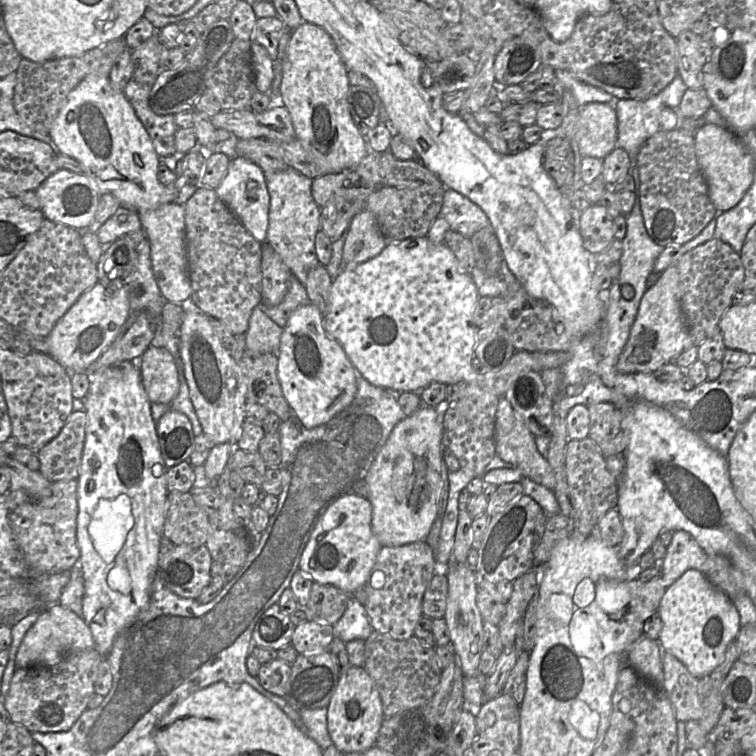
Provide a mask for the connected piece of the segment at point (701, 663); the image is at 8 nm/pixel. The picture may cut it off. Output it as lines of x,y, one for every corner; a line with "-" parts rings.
696,569
687,570
666,589
657,612
662,621
657,641
663,652
682,662
697,679
710,675
723,661
727,646
742,627
732,600

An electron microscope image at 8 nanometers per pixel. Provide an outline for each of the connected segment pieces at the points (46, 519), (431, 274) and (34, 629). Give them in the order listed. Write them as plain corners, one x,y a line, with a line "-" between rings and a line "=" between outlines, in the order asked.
77,479
56,481
51,484
51,494
39,503
18,504
9,513
9,522
18,546
28,563
41,573
70,571
78,563
80,550
77,544
=
427,236
407,238
388,242
377,256
363,263
348,264
342,270
332,282
330,308
323,317
323,325
343,347
358,376
394,393
420,392
432,383
472,383
502,397
519,373
541,372
567,362
569,354
562,351
517,351
501,370
476,373
471,362
479,330
473,321
478,298
471,276
459,269
445,243
433,243
=
54,604
41,611
37,621
27,631
17,652
16,668
53,666
68,654
87,649
94,649
94,639
83,617
77,616
60,604

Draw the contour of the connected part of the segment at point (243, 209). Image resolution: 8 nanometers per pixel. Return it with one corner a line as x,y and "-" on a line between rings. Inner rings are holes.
239,155
230,158
227,172
215,190
218,197
257,241
267,241
270,198
265,174
256,163

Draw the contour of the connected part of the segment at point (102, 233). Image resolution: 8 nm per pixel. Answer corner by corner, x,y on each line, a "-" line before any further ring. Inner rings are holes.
121,206
99,228
96,234
100,243
104,247
129,233
133,233
141,229
142,225
138,212
125,206

